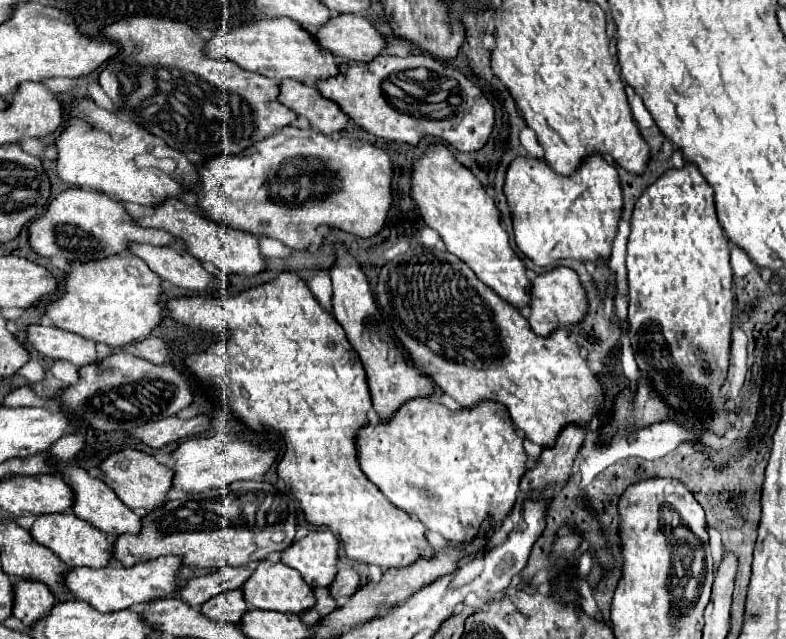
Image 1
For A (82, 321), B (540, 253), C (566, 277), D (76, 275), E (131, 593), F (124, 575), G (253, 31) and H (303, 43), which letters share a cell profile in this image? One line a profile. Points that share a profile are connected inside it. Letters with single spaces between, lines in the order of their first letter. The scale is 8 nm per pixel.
A D
B
C
E F
G H

